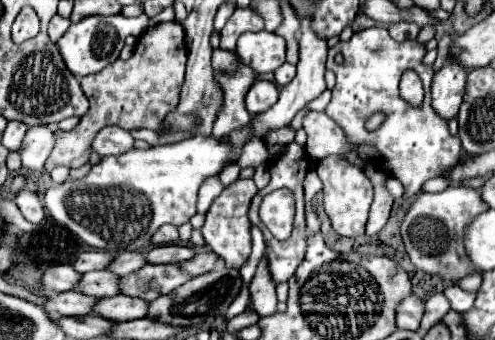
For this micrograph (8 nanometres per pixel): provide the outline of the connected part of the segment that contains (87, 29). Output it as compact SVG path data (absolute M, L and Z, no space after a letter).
M142 13L134 19L128 19L124 15L114 15L114 17L86 17L76 25L70 25L70 29L66 31L66 35L58 41L58 49L60 55L68 67L68 71L76 77L84 77L84 75L92 75L102 71L106 65L114 63L114 59L120 57L120 49L124 47L124 41L130 33L144 33L148 27L148 15Z

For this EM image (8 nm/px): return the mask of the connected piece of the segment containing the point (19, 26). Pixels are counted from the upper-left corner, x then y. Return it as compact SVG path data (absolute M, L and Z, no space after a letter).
M30 7L22 9L12 25L12 39L16 43L22 43L26 39L36 37L38 31L40 31L40 19L36 17L36 13Z

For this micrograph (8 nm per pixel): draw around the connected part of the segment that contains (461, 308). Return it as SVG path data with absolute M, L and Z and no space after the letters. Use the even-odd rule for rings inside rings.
M448 285L448 287L444 289L444 295L448 297L452 309L458 311L458 313L468 311L468 309L474 305L474 297L476 297L474 293L466 293L466 291L462 291L458 285Z

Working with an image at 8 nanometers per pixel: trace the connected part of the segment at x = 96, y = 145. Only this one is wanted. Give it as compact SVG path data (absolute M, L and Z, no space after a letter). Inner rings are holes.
M104 127L92 143L92 151L96 151L98 155L120 155L132 147L132 135L128 131L122 131L120 127Z

